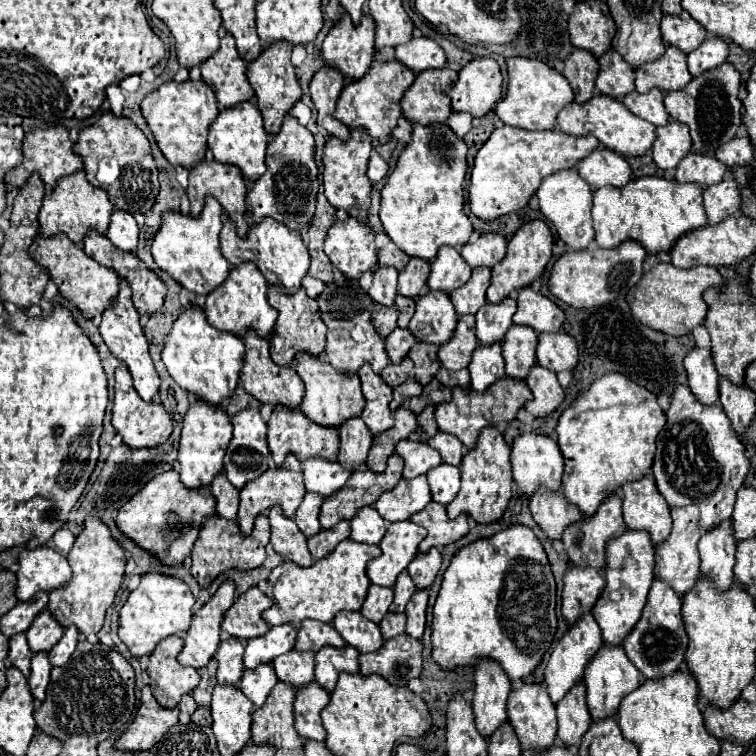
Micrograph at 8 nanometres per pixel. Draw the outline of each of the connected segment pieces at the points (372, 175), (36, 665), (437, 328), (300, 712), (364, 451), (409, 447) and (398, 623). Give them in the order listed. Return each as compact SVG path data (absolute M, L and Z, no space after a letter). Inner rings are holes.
M372 150L372 156L370 156L370 164L368 164L368 178L372 182L380 182L384 176L388 174L388 164L380 158L378 152Z
M38 652L38 654L32 658L32 674L30 674L30 678L28 678L30 692L32 692L34 700L38 700L38 702L44 702L46 686L48 686L48 682L50 682L50 670L52 670L52 666L48 664L48 654Z
M428 292L416 302L416 312L408 330L420 342L442 346L452 338L456 322L458 316L450 296L444 292Z
M310 684L308 688L302 688L296 692L296 702L294 702L294 728L304 740L316 740L324 742L326 740L326 730L322 728L320 722L320 712L328 706L330 694L324 692L318 684Z
M350 418L340 428L340 456L338 462L350 472L360 470L372 446L372 434L362 418Z
M402 440L396 446L396 454L402 456L404 460L404 480L422 476L430 468L436 468L442 464L442 458L434 448L430 448L428 444L412 442L412 440Z
M386 614L384 620L380 622L380 632L384 636L384 640L390 640L398 634L404 632L404 626L406 626L406 616L404 614Z

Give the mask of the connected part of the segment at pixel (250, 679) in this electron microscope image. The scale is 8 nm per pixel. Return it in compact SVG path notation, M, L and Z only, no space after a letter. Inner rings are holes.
M262 664L260 668L256 668L256 672L244 670L244 676L240 680L240 690L244 692L246 698L252 700L256 708L260 708L266 702L270 690L276 686L276 682L278 680L276 680L276 674L272 672L272 666Z

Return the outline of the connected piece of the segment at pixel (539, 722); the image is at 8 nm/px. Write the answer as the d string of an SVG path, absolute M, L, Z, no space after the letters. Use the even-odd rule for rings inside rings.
M524 682L518 690L510 692L510 696L508 696L508 722L520 740L522 752L524 750L542 752L542 750L550 748L556 742L556 708L548 700L546 686Z

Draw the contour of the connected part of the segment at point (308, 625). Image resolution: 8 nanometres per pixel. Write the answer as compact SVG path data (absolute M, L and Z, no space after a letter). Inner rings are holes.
M304 620L304 624L300 624L300 632L298 632L294 650L318 652L324 646L342 648L344 640L340 640L340 634L330 624L320 624L318 620Z

